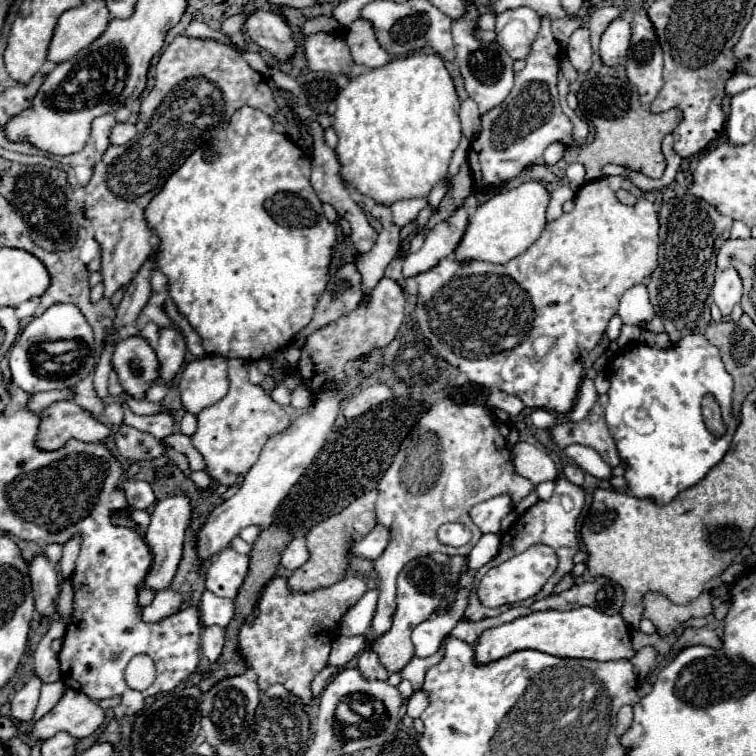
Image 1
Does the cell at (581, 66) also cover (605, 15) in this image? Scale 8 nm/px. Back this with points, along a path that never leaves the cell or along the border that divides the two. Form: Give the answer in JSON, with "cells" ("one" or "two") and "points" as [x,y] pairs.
{"cells":"two","points":[[585,25],[589,30],[590,42],[593,48],[593,53],[595,55]]}

